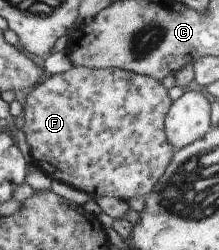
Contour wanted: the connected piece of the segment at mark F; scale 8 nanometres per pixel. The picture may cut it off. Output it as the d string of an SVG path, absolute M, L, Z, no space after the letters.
M72 65L67 71L49 75L43 82L35 85L33 91L26 97L24 107L22 107L23 125L21 130L25 135L29 148L28 152L35 163L35 167L39 168L46 176L49 176L51 180L66 183L70 187L83 191L83 193L87 193L95 199L107 196L127 201L131 197L144 197L152 190L152 187L156 185L156 181L161 177L176 151L168 142L164 132L164 117L171 102L167 96L167 90L155 78L142 76L121 68L91 69Z

